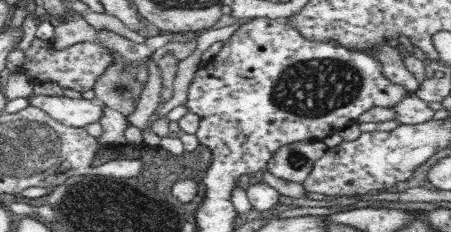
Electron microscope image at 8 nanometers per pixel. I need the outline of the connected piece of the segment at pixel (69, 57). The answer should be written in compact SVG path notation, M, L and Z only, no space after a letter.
M38 37L24 51L24 56L24 62L18 71L29 77L34 83L56 82L61 88L81 93L92 90L98 76L113 61L111 51L98 42L84 41L63 49L54 49L50 40L42 40Z

